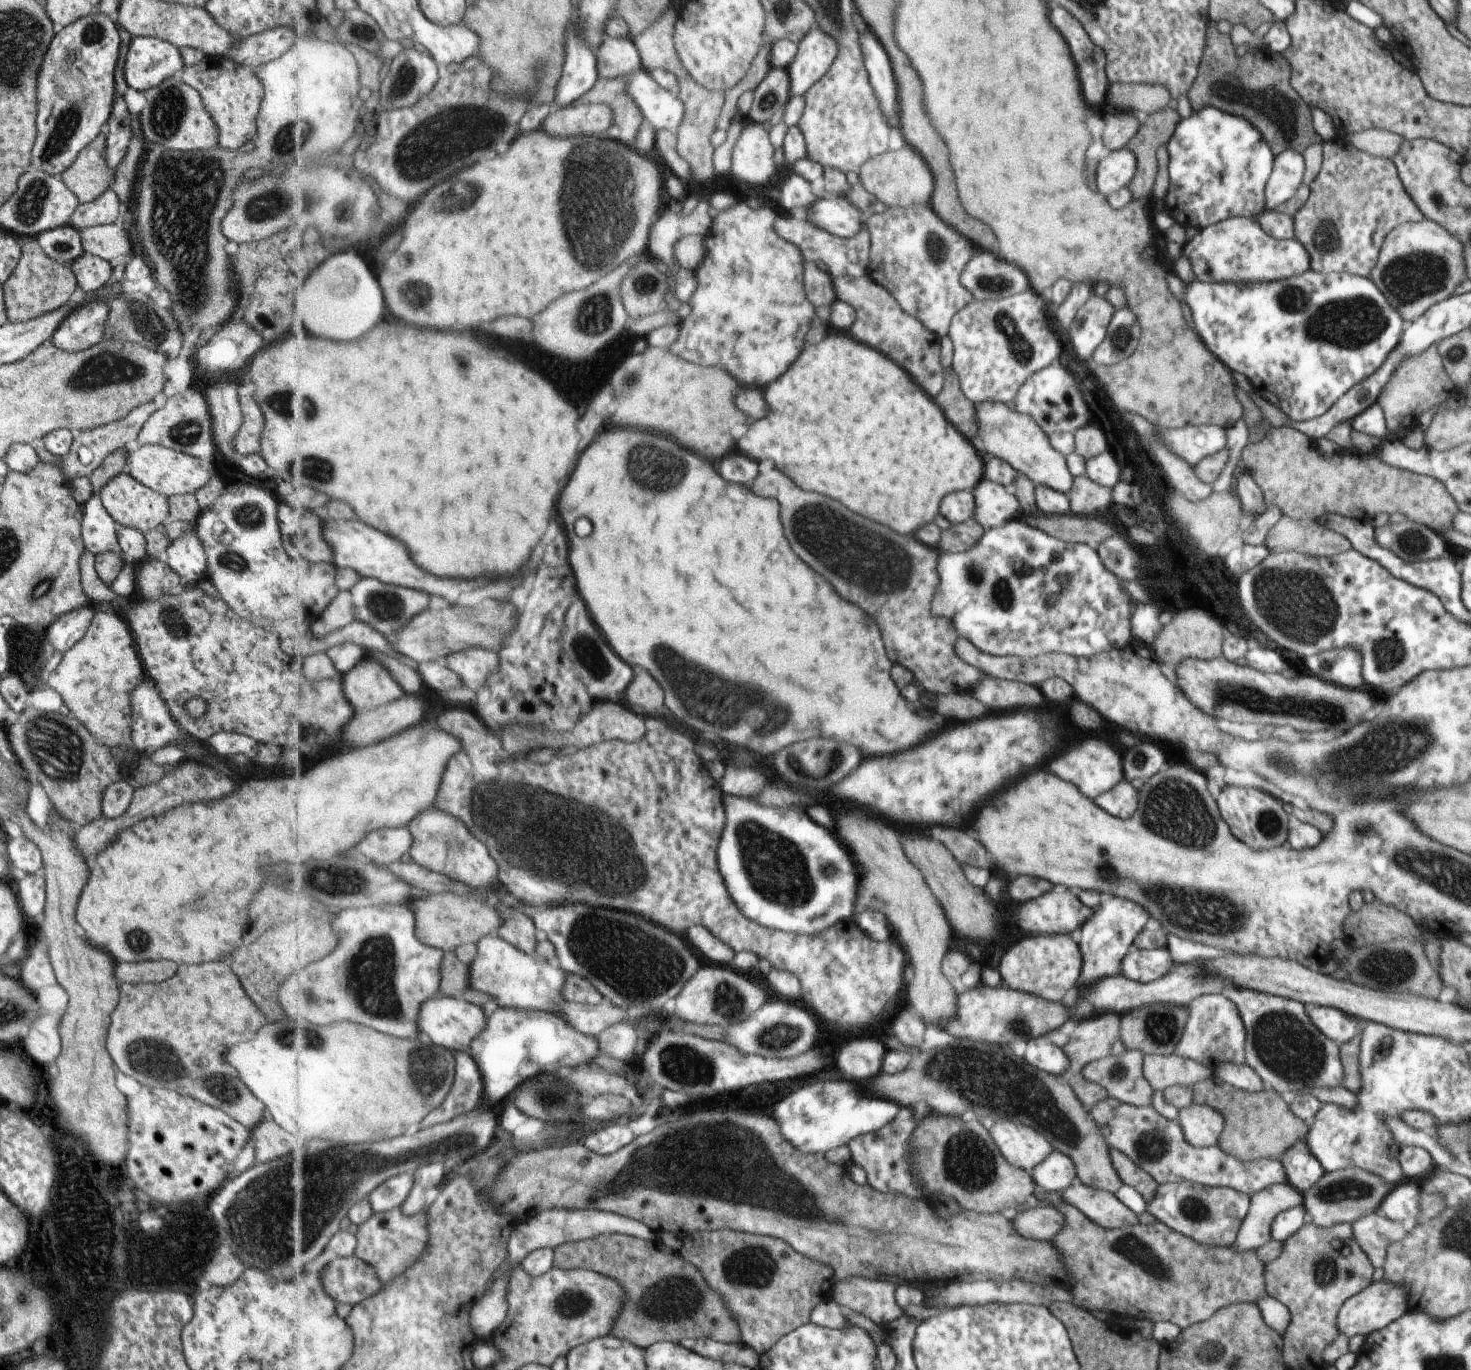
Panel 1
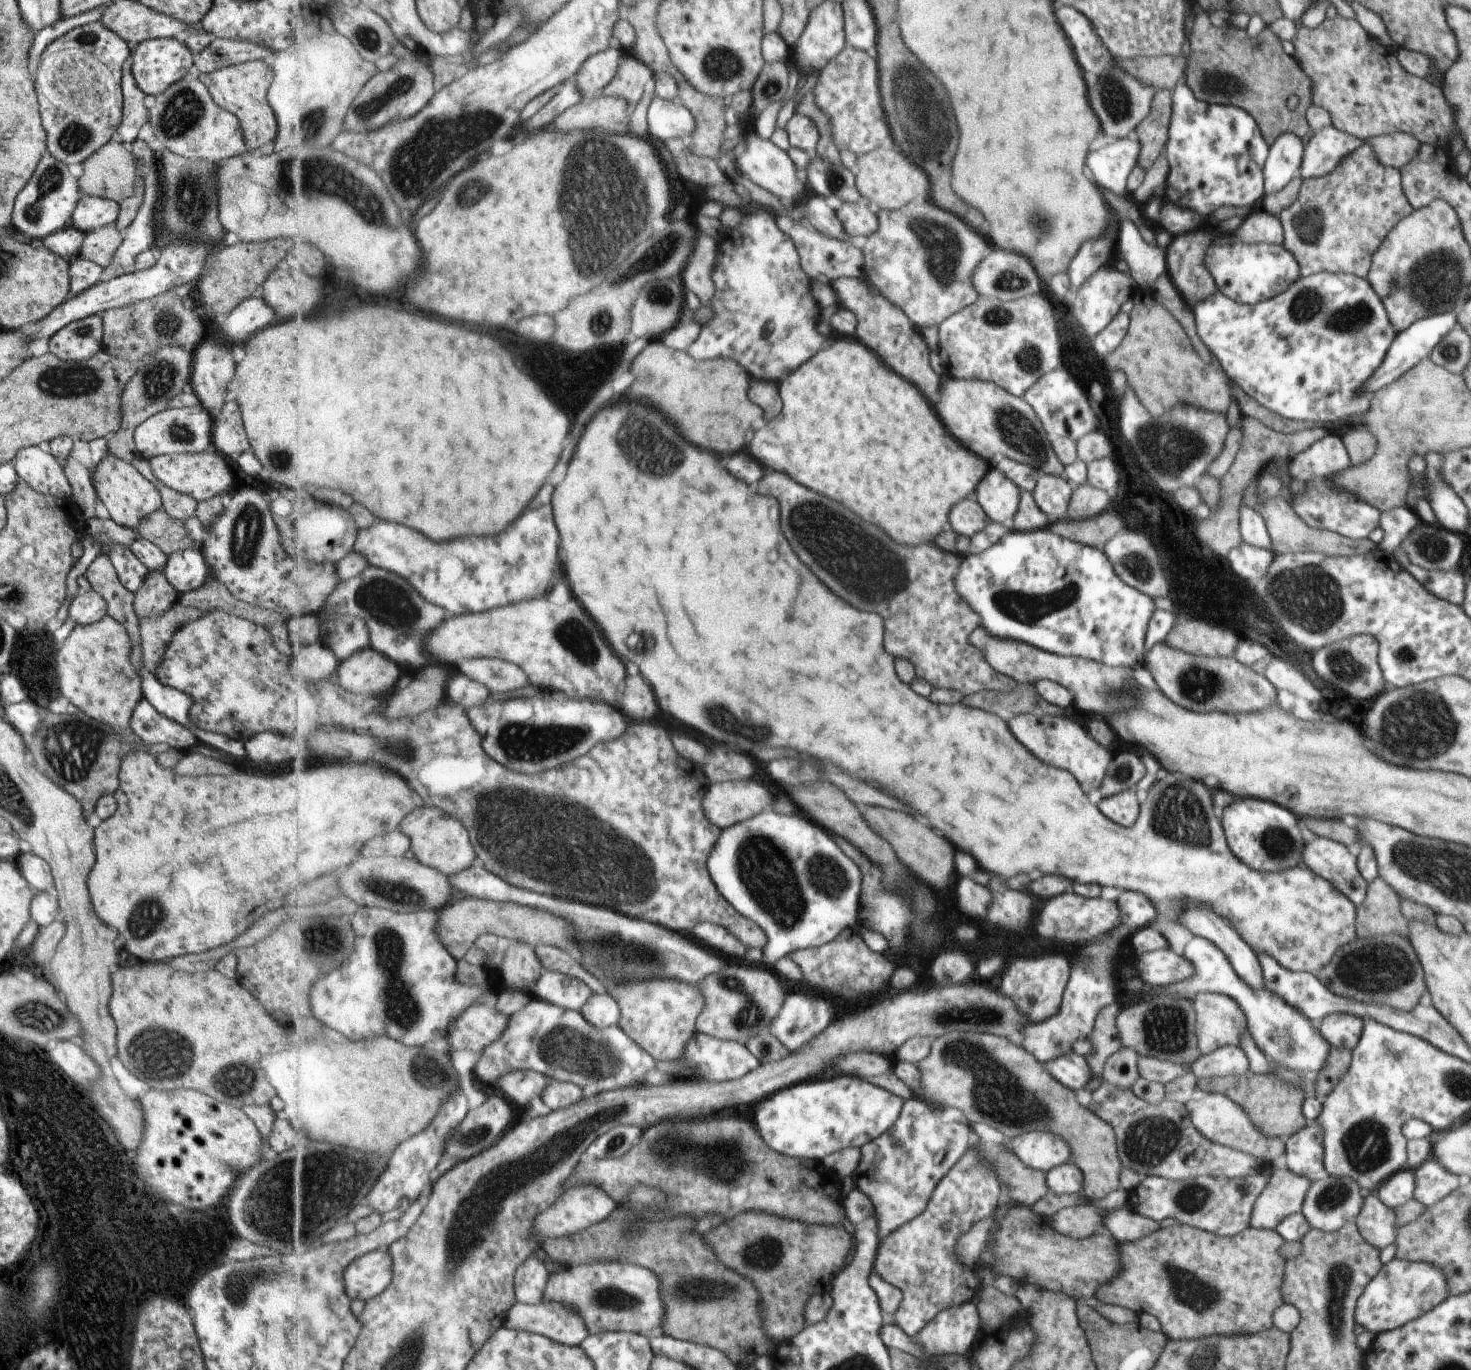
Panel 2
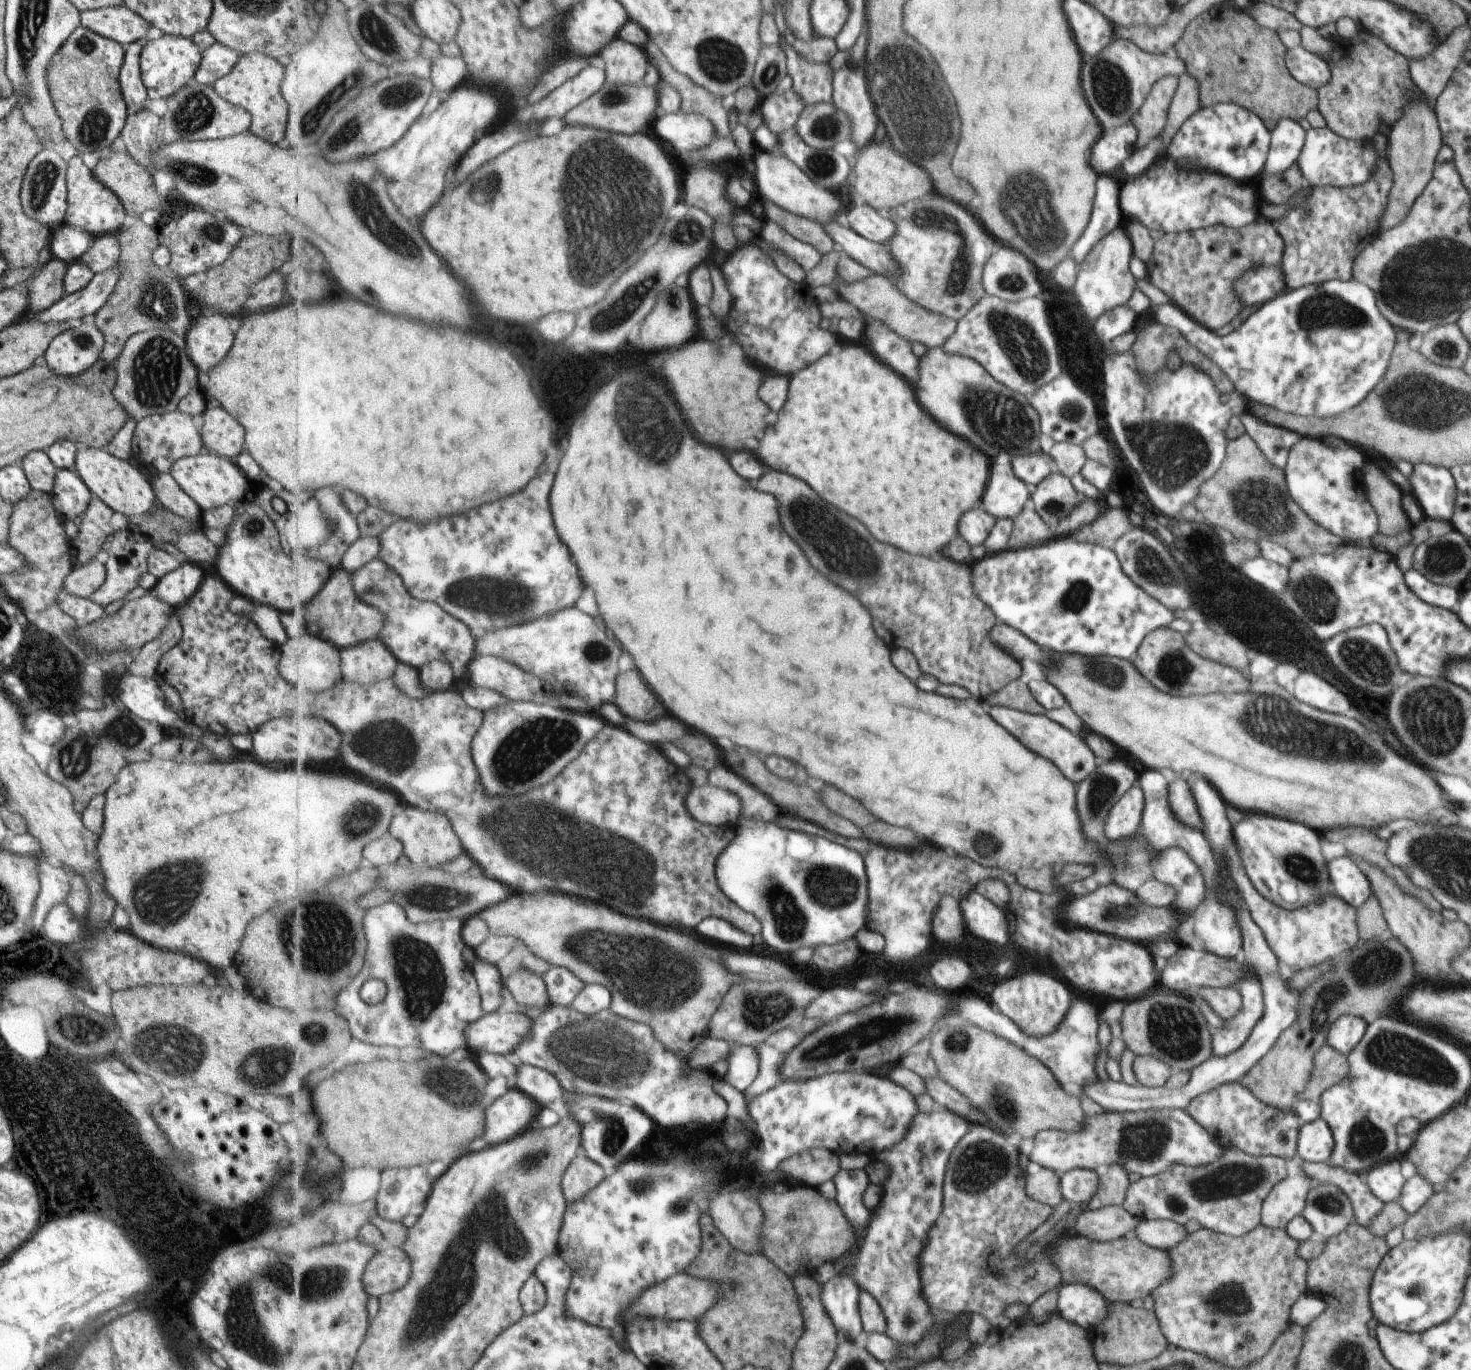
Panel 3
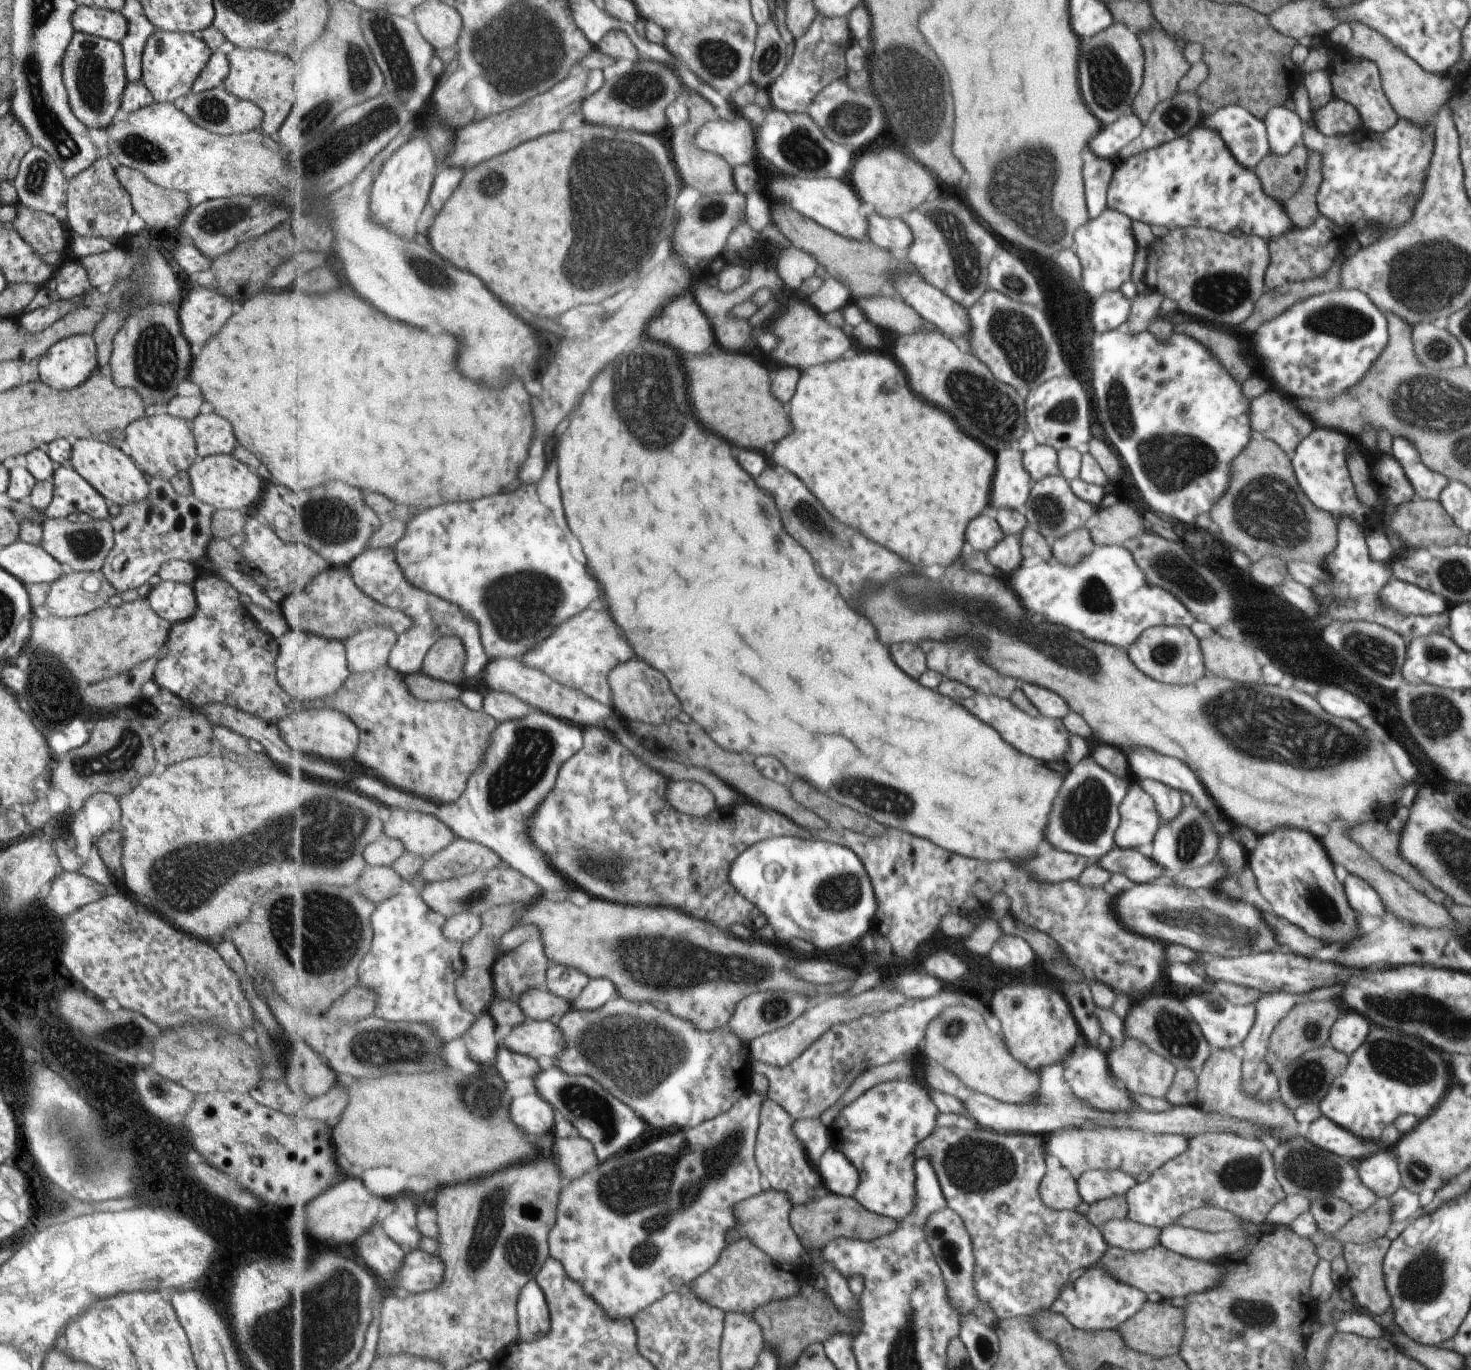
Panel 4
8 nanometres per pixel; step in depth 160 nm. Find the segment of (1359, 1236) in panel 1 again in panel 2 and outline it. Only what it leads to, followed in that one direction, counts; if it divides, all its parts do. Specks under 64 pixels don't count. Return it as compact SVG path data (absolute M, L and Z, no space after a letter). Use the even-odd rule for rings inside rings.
M1366 1192L1363 1197L1363 1205L1353 1222L1370 1245L1383 1248L1394 1242L1397 1228L1394 1226L1393 1211L1374 1192Z

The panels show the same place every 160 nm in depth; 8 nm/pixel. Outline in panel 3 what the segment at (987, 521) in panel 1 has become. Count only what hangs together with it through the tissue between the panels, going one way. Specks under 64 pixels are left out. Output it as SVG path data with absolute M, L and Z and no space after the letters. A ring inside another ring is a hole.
M1001 454L1001 458L994 458L988 486L984 492L982 505L986 506L989 514L995 518L1014 519L1021 511L1024 502L1030 498L1030 487L1013 474L1010 465L1010 454Z

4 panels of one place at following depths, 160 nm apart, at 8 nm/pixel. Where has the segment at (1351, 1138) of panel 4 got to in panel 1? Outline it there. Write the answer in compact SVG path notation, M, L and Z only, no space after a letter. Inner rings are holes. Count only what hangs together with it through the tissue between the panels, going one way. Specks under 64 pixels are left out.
M1301 1139L1289 1146L1279 1159L1284 1173L1287 1175L1286 1182L1303 1194L1313 1183L1319 1180L1324 1173L1323 1167L1309 1152L1306 1142Z

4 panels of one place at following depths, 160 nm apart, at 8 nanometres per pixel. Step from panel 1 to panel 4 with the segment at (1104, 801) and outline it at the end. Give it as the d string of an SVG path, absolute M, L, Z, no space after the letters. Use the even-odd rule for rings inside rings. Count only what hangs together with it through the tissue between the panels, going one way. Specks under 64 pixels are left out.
M1135 781L1129 785L1128 794L1120 806L1122 821L1116 830L1119 848L1133 849L1149 844L1159 831L1160 814L1152 796Z

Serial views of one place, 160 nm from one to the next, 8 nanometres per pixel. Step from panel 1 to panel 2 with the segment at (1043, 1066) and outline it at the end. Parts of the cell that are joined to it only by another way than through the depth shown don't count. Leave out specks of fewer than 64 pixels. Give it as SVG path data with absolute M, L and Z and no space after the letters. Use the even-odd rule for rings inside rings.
M1075 1053L1064 1054L1053 1061L1048 1061L1046 1065L1053 1078L1059 1079L1074 1092L1085 1089L1094 1080L1094 1072L1086 1060Z

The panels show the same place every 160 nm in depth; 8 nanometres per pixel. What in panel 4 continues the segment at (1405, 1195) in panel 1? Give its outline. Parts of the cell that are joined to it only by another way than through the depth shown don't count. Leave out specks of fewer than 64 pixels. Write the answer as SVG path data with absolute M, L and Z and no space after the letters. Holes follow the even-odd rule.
M1382 1148L1371 1156L1354 1162L1361 1184L1373 1191L1377 1197L1391 1196L1400 1184L1400 1174L1396 1159L1387 1154L1387 1149Z

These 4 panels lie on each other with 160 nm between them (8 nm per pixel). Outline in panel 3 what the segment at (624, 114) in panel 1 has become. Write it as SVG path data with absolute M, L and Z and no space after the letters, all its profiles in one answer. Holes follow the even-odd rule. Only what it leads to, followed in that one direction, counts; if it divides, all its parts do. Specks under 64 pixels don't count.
M619 36L600 50L599 62L606 69L607 82L613 84L641 84L647 74L649 56L646 48Z

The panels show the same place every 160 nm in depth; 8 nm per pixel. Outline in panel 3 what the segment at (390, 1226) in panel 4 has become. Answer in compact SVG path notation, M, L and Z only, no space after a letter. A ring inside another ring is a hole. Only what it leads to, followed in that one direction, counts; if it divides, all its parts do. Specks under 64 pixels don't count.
M416 1166L381 1172L381 1184L374 1204L381 1218L401 1222L415 1204L425 1206L434 1187L425 1169Z

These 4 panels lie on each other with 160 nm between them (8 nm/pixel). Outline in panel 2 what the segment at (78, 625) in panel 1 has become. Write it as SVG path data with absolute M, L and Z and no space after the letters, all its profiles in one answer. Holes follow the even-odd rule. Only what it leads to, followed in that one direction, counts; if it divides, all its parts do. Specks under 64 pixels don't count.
M93 589L80 591L67 607L75 625L84 625L101 620L106 615L106 602Z

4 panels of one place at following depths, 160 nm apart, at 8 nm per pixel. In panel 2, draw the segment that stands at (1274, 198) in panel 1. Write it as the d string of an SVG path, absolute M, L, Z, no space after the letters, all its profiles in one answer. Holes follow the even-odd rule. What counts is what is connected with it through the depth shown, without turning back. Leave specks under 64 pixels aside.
M1281 133L1269 149L1264 166L1264 189L1266 193L1281 190L1291 177L1299 175L1303 145L1301 139L1291 133Z

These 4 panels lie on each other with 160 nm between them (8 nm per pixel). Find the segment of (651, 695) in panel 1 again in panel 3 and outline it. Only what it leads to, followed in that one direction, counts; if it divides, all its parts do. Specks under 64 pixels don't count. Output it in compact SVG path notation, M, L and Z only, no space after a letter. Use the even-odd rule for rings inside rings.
M638 668L621 673L616 687L614 704L625 717L653 723L669 712Z

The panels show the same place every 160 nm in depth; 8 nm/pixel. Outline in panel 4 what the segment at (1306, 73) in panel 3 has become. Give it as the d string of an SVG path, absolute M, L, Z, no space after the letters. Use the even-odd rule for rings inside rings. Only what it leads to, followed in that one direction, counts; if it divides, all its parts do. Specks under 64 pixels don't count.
M1319 70L1303 75L1301 84L1306 88L1311 116L1307 121L1303 121L1303 126L1304 128L1315 128L1314 112L1323 108L1333 98L1328 72L1327 70Z

